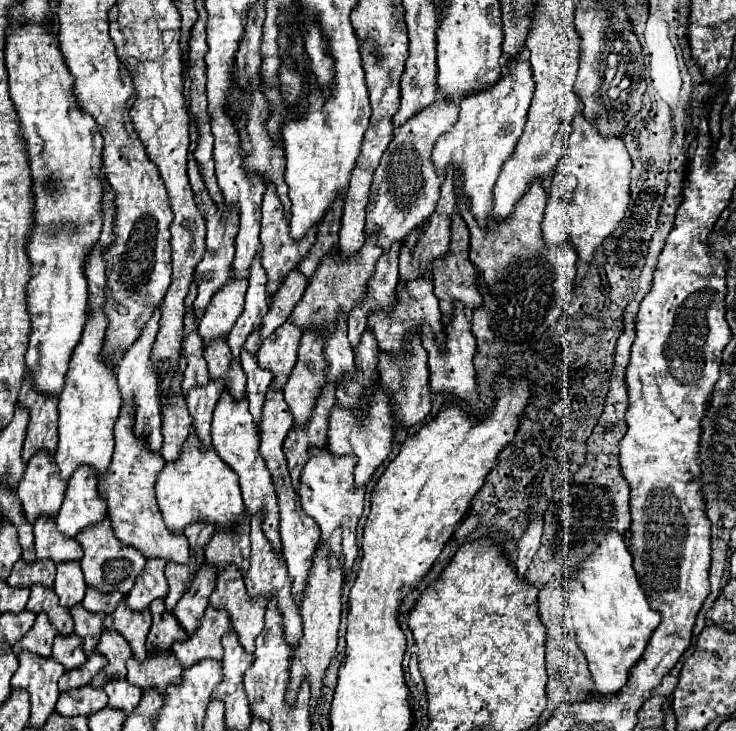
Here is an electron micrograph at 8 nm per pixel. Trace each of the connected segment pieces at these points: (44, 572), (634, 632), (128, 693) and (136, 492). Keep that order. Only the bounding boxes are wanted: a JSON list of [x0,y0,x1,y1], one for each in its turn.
[[6,559,56,589],[566,531,660,695],[104,679,142,715],[98,407,190,563]]

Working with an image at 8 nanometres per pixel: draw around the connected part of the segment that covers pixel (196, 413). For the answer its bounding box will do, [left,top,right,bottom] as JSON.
[186,381,224,447]

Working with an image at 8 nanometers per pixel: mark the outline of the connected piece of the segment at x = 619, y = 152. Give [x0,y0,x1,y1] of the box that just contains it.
[542,115,630,267]

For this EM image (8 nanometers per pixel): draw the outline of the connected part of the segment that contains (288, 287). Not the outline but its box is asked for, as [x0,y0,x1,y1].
[244,269,308,355]

